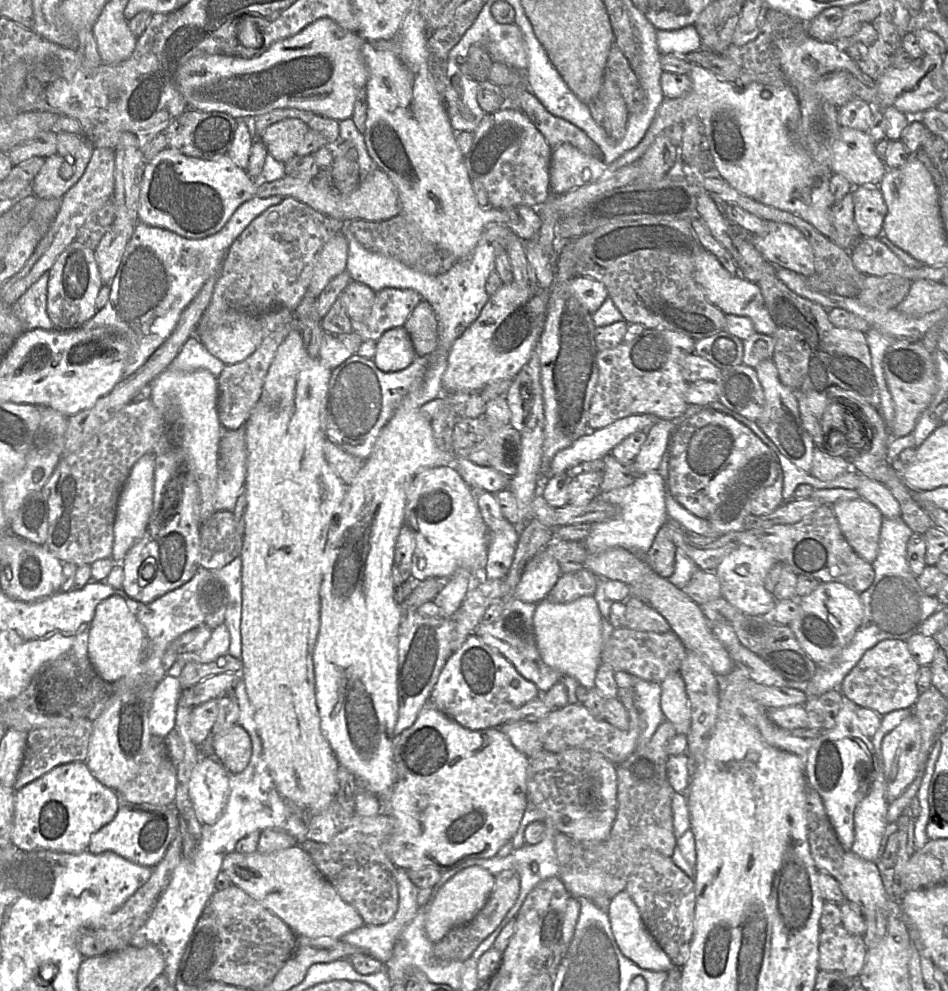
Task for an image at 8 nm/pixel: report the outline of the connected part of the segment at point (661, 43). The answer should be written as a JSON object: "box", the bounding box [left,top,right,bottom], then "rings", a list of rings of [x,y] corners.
{"box":[656,26,702,56],"rings":[[[694,26],[678,30],[657,30],[656,39],[662,55],[675,54],[685,56],[700,50],[702,40]]]}

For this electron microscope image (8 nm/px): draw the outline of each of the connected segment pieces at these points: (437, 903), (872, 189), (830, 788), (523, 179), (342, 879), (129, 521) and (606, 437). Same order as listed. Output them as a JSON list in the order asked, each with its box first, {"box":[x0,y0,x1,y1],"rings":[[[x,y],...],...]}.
[{"box":[425,866,495,943],"rings":[[[480,866],[461,870],[450,878],[437,892],[425,920],[428,939],[436,943],[451,929],[470,922],[483,908],[495,885],[492,874]]]},{"box":[851,185,887,238],"rings":[[[879,185],[854,187],[851,191],[854,221],[862,237],[876,238],[882,234],[887,205]]]},{"box":[805,697,880,850],"rings":[[[843,697],[835,726],[817,737],[805,757],[807,783],[821,796],[838,840],[848,850],[852,849],[855,837],[856,807],[871,790],[880,768],[872,740],[864,733],[857,717],[857,707],[852,700]]]},{"box":[465,106,553,210],"rings":[[[504,106],[495,113],[486,113],[473,134],[471,149],[465,156],[465,166],[471,182],[477,181],[484,186],[491,207],[499,210],[506,210],[519,205],[537,208],[548,199],[553,150],[526,115],[516,108]]]},{"box":[298,841,398,925],"rings":[[[315,841],[298,843],[339,896],[358,912],[366,925],[389,922],[398,907],[396,866],[382,849],[366,844],[326,844]]]},{"box":[111,452,155,564],"rings":[[[153,452],[144,454],[131,468],[120,492],[116,506],[113,529],[114,541],[111,553],[111,558],[117,564],[121,564],[126,553],[142,539],[146,531],[153,504],[154,469],[155,454]]]},{"box":[545,414,659,477],"rings":[[[634,414],[606,427],[588,431],[552,458],[545,477],[565,472],[583,462],[603,458],[625,438],[640,431],[647,431],[659,420],[652,414]]]}]

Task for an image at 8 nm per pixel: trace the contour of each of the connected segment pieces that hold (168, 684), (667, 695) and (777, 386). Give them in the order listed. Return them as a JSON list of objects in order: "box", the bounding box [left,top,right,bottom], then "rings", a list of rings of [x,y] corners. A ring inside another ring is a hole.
[{"box":[149,674,181,738],"rings":[[[168,674],[157,685],[149,710],[149,728],[153,736],[165,738],[174,729],[181,692],[178,679]]]},{"box":[661,672,691,736],"rings":[[[680,672],[669,674],[661,682],[661,690],[661,708],[665,719],[674,725],[677,734],[688,736],[691,728],[691,707]]]},{"box":[755,358,815,473],"rings":[[[773,358],[761,361],[755,367],[755,371],[765,395],[764,409],[755,422],[785,457],[798,468],[810,473],[815,445],[802,424],[795,395],[780,381]]]}]

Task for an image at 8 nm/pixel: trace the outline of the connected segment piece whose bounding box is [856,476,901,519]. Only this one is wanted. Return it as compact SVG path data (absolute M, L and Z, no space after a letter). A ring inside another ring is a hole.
M862 476L856 491L861 498L876 506L883 518L894 519L901 517L899 503L884 484Z

